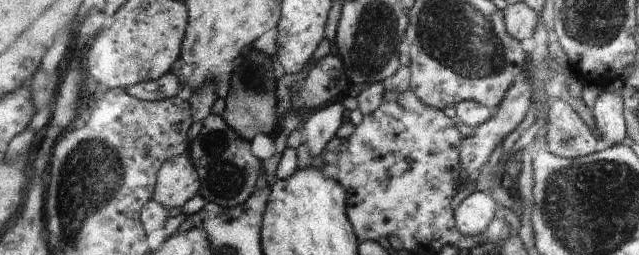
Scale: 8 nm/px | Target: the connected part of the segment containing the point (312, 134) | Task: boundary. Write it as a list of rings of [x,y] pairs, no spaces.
[[[332,103],[332,107],[324,107],[308,119],[304,125],[304,147],[310,157],[326,151],[326,145],[336,137],[344,123],[344,113],[346,107],[342,103]]]

